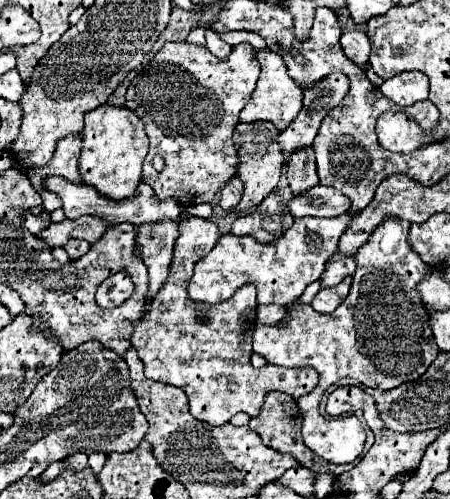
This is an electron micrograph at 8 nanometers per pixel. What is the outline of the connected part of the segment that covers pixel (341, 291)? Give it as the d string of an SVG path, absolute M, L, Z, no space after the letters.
M344 278L338 286L334 286L334 288L322 288L318 294L316 294L316 298L314 298L314 302L312 302L312 308L316 310L316 312L320 312L320 314L328 314L328 312L334 312L340 304L342 304L342 300L348 296L348 292L350 292L350 282L352 282L352 278Z

